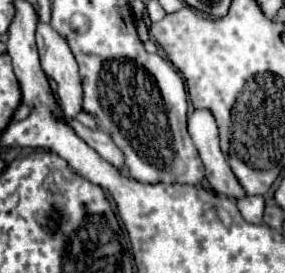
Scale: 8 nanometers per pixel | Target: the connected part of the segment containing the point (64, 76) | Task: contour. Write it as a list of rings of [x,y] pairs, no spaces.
[[[39,23],[37,27],[37,47],[45,75],[57,83],[55,95],[61,113],[73,119],[83,111],[83,89],[75,57],[69,51],[65,39],[57,35],[57,31],[53,31],[53,27],[47,23]]]

